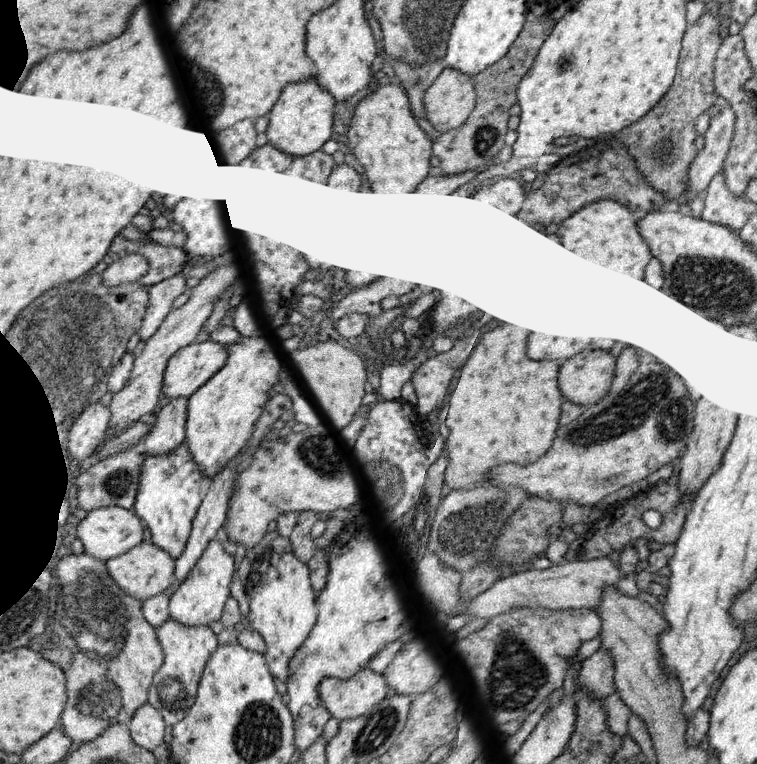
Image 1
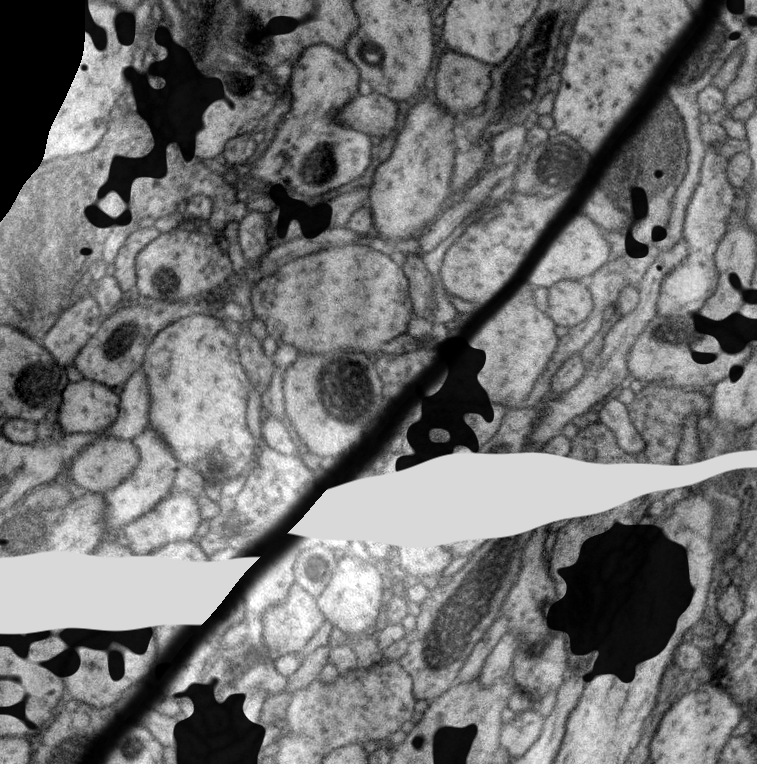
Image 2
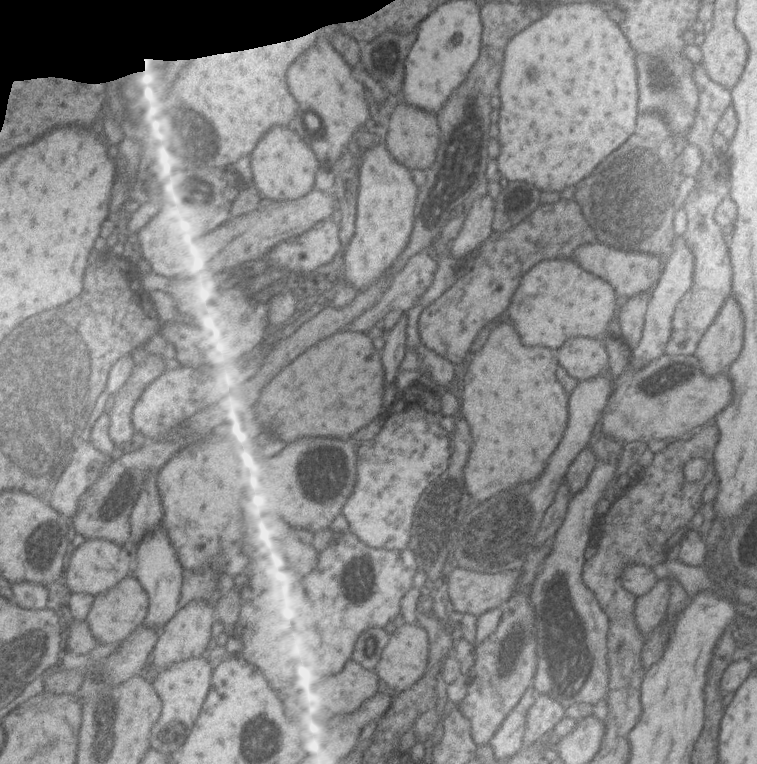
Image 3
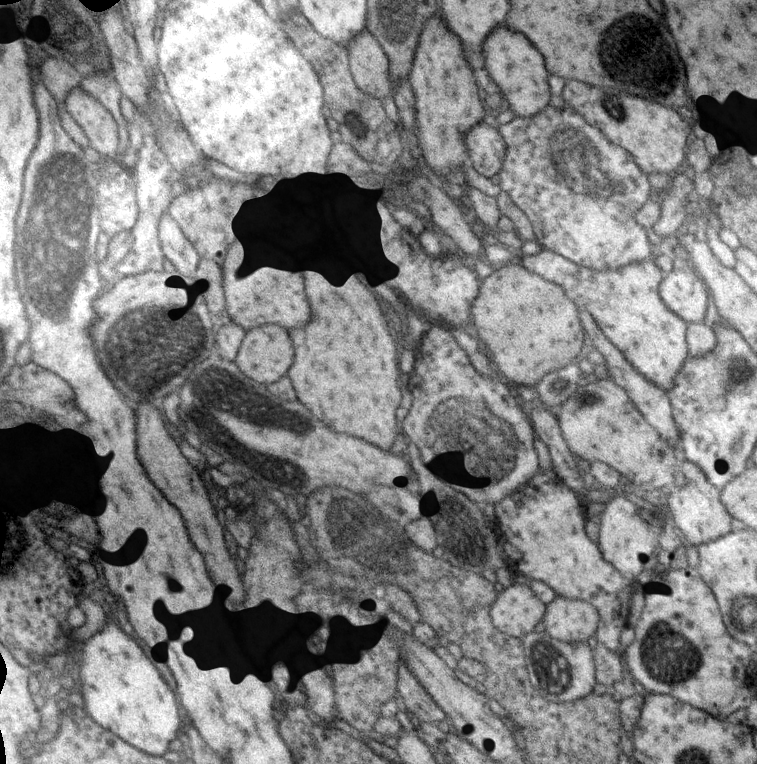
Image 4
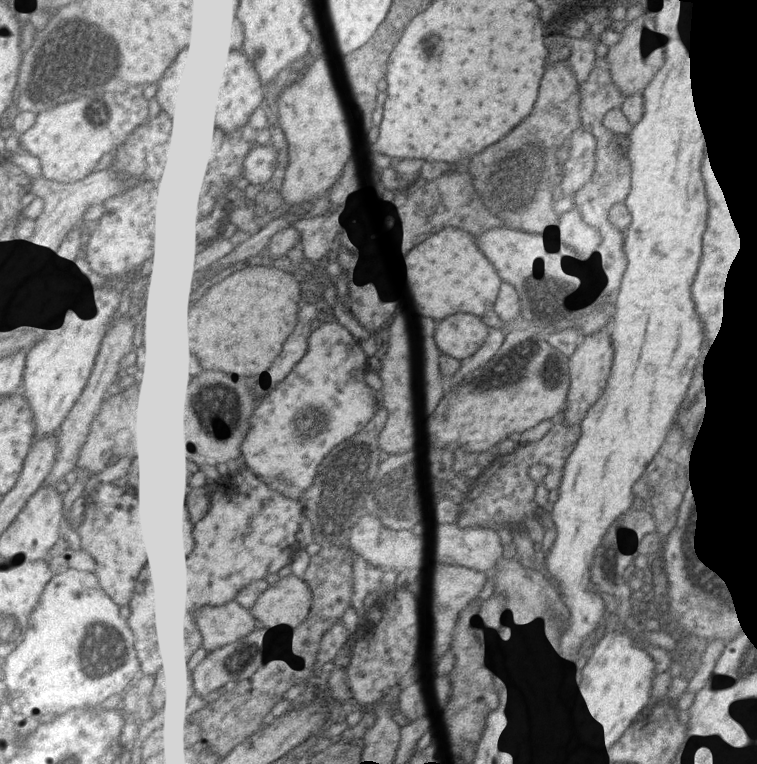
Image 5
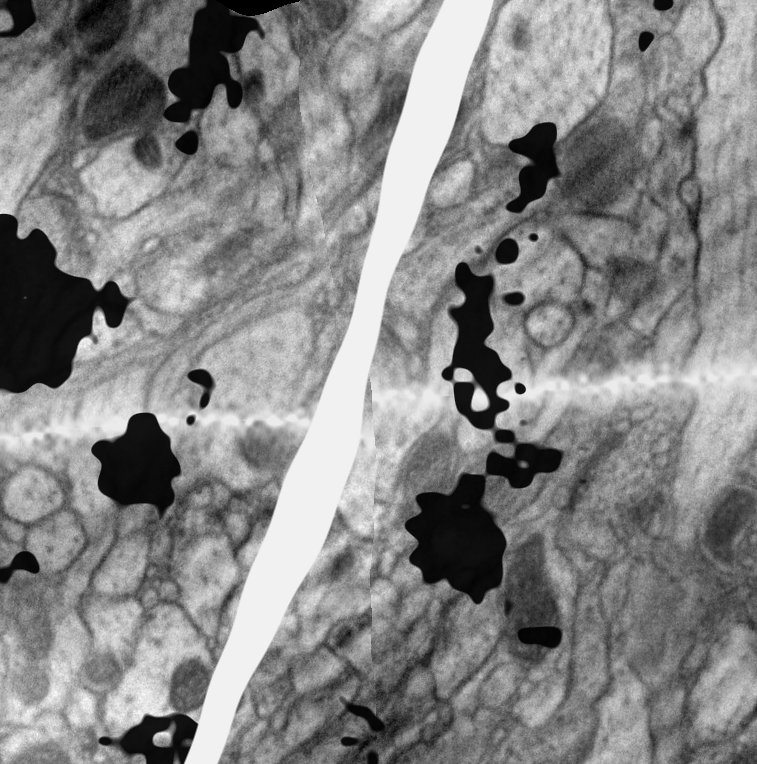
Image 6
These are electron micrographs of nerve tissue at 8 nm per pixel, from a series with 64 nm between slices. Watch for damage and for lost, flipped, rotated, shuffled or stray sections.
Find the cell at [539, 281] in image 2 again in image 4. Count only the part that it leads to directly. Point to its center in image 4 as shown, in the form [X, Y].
[262, 285]

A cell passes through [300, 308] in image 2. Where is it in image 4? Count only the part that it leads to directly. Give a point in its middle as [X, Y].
[530, 328]

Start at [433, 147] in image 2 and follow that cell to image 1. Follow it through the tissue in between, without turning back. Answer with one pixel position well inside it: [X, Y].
[393, 147]

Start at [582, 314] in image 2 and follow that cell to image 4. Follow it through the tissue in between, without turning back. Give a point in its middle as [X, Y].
[265, 354]

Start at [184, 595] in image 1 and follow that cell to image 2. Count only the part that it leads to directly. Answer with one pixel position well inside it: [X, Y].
[176, 521]

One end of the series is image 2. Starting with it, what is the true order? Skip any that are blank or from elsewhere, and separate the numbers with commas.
2, 3, 6, 5, 1, 4

